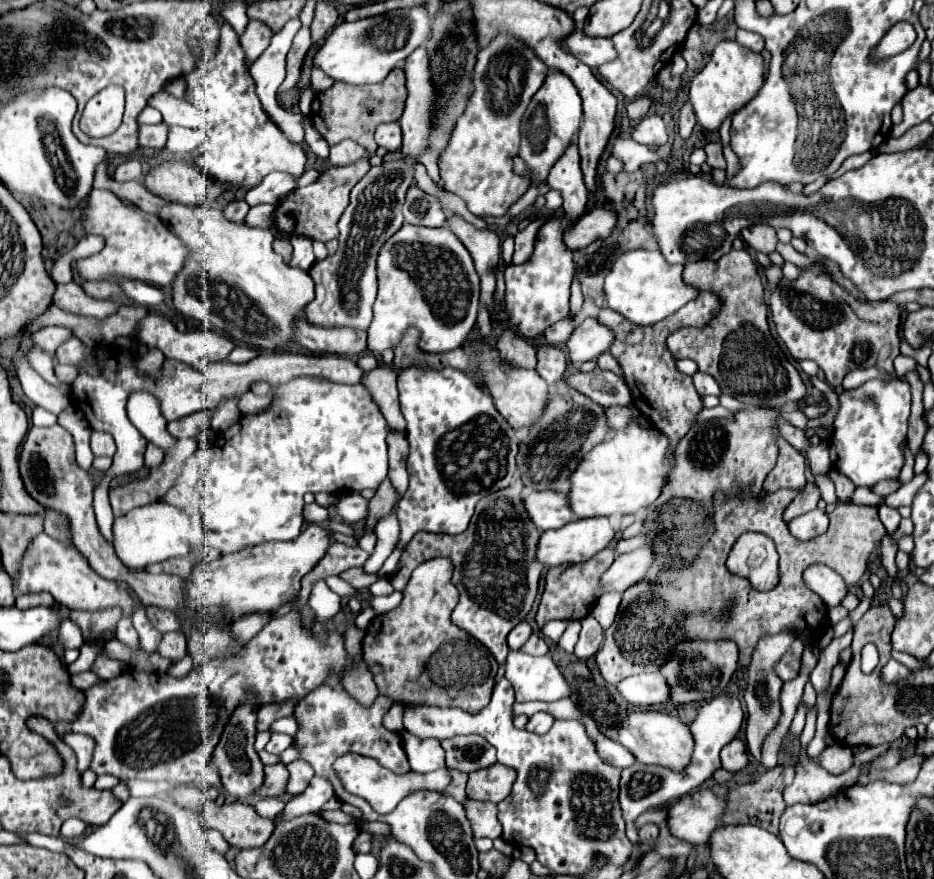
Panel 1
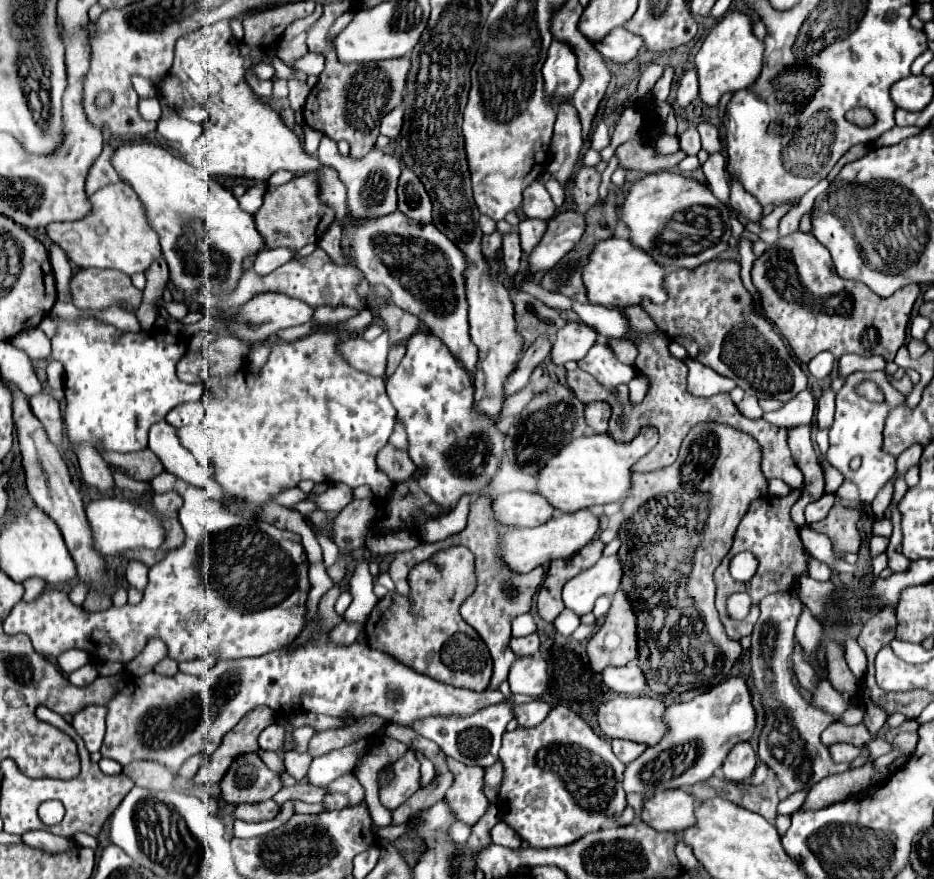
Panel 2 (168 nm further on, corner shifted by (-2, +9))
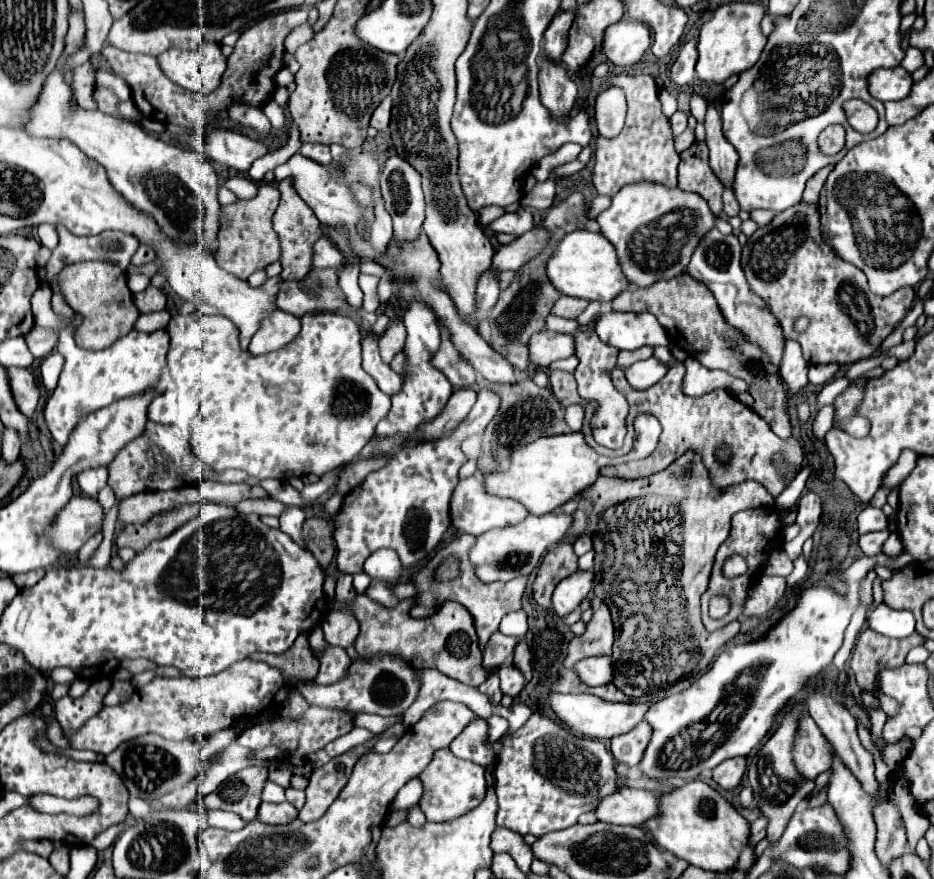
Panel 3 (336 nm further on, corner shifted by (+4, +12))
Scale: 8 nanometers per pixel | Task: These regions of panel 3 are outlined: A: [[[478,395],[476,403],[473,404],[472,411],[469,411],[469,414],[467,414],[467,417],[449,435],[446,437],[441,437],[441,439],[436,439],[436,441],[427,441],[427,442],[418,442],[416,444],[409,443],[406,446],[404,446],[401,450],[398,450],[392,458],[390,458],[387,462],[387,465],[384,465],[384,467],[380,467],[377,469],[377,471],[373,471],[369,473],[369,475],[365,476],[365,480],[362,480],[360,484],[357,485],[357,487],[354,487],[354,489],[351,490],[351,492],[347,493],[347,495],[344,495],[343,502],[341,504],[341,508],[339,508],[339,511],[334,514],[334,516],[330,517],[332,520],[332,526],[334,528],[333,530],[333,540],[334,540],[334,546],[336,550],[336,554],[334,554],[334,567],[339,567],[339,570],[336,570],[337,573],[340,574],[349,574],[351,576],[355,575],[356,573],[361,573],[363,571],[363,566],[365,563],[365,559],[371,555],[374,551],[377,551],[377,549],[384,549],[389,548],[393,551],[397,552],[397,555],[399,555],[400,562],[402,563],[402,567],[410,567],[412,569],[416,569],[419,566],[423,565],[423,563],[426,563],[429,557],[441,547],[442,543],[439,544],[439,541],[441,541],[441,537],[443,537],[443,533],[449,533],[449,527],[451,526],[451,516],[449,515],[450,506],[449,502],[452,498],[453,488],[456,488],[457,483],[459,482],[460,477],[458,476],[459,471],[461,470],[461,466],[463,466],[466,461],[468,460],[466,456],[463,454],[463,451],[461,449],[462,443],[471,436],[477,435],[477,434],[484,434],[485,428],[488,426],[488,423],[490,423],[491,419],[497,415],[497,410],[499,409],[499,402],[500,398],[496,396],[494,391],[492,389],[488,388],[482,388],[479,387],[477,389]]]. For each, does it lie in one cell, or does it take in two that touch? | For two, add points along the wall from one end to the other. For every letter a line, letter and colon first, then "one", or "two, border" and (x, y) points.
A: one

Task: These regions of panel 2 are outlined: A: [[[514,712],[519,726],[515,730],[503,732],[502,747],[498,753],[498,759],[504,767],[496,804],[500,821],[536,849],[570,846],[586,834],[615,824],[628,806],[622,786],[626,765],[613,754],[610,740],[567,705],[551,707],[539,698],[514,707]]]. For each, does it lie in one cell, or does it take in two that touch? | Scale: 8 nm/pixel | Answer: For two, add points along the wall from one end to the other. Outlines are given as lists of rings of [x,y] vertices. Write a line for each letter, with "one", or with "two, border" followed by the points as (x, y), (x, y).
A: two, border (552, 707), (546, 718), (539, 723), (533, 726), (519, 726)

